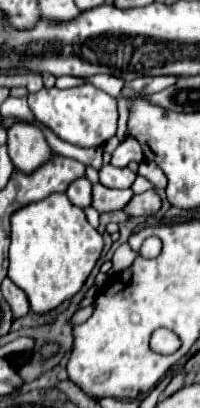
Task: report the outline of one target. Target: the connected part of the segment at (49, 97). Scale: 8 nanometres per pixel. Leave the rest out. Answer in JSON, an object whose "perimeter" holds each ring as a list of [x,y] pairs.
{"perimeter":[[[90,83],[72,89],[56,89],[56,87],[42,89],[40,93],[28,95],[28,105],[37,121],[52,127],[58,133],[58,137],[62,137],[72,145],[100,147],[110,137],[116,135],[118,127],[116,99]]]}

